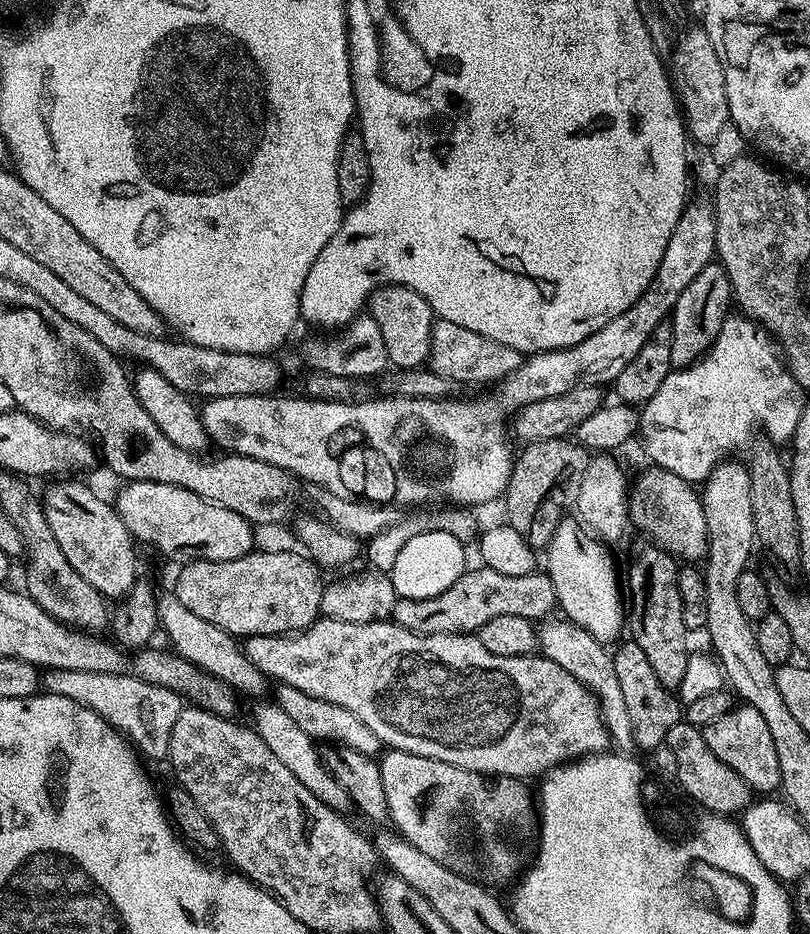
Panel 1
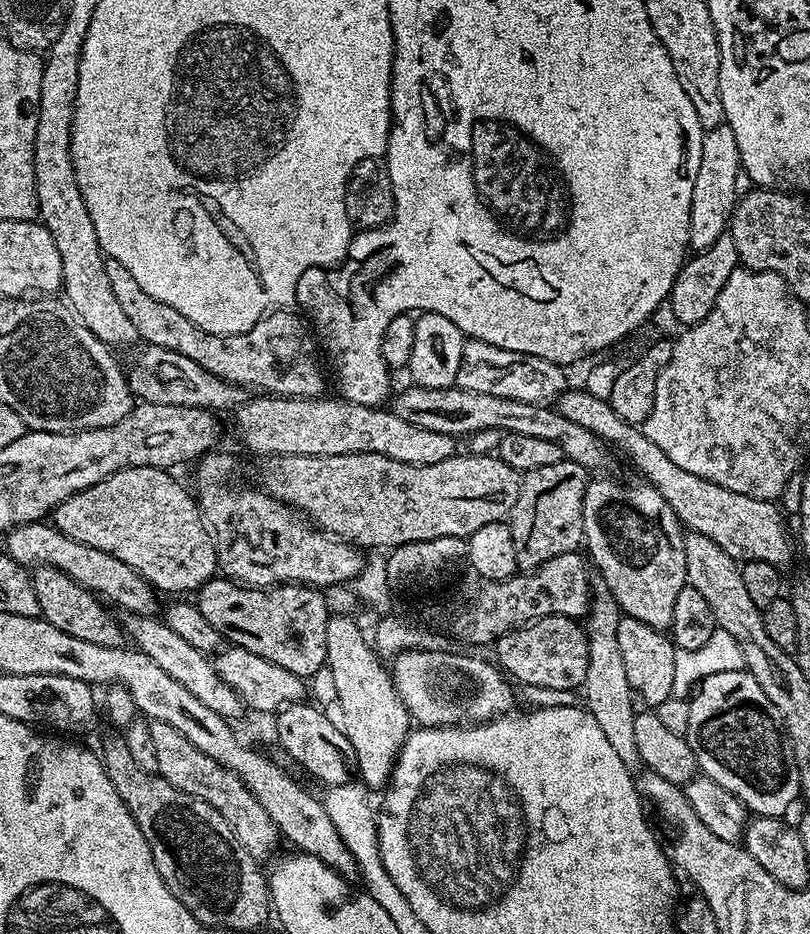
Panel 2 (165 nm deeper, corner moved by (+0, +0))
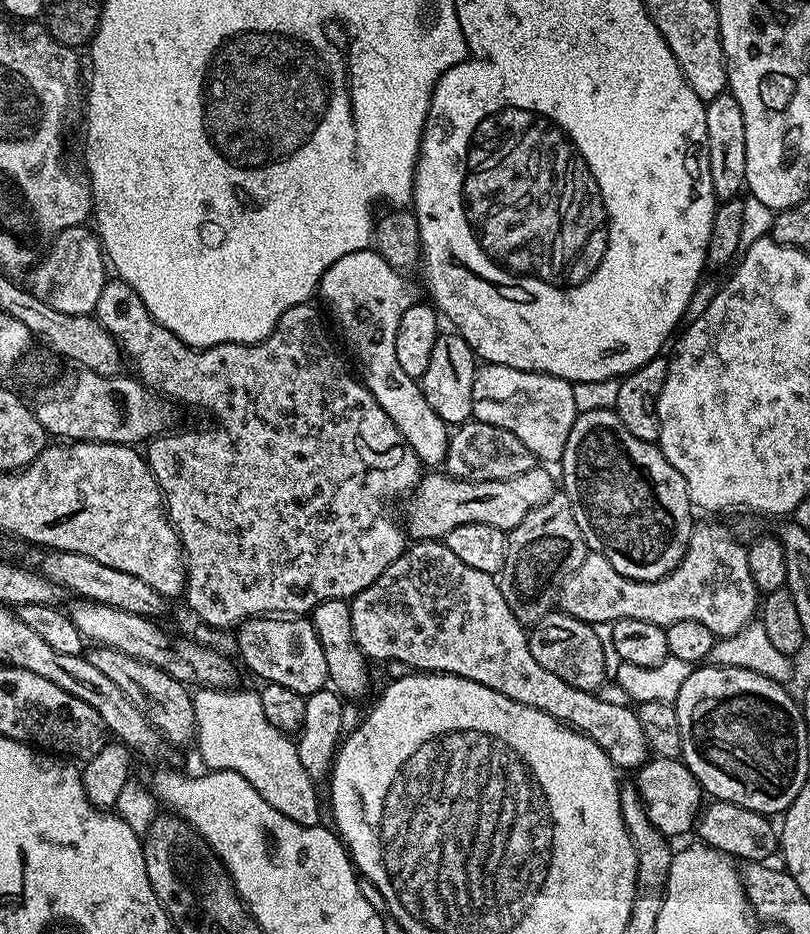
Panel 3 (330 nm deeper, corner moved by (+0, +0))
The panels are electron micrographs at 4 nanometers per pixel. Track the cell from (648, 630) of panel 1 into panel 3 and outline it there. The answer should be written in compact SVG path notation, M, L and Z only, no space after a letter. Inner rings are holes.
M613 409L590 410L577 415L558 468L564 475L562 490L570 498L574 522L578 522L582 538L591 551L601 552L618 574L635 580L661 580L682 562L694 527L694 505L688 497L686 478L670 466L656 444L634 438Z

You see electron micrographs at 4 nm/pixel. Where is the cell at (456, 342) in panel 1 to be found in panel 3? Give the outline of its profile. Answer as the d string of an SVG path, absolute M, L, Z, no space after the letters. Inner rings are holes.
M491 362L476 369L472 414L490 426L510 430L510 434L514 434L540 462L558 462L564 456L564 447L578 415L574 390L568 381L547 376L545 372L514 370L514 366L498 366Z

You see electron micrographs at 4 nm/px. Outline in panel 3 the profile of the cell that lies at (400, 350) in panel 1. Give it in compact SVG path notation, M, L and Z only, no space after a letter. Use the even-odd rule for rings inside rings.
M448 330L437 336L434 351L430 354L430 366L426 366L426 374L418 381L419 391L422 399L428 403L429 413L442 418L449 426L466 424L473 419L472 399L477 367L476 353L455 331Z

